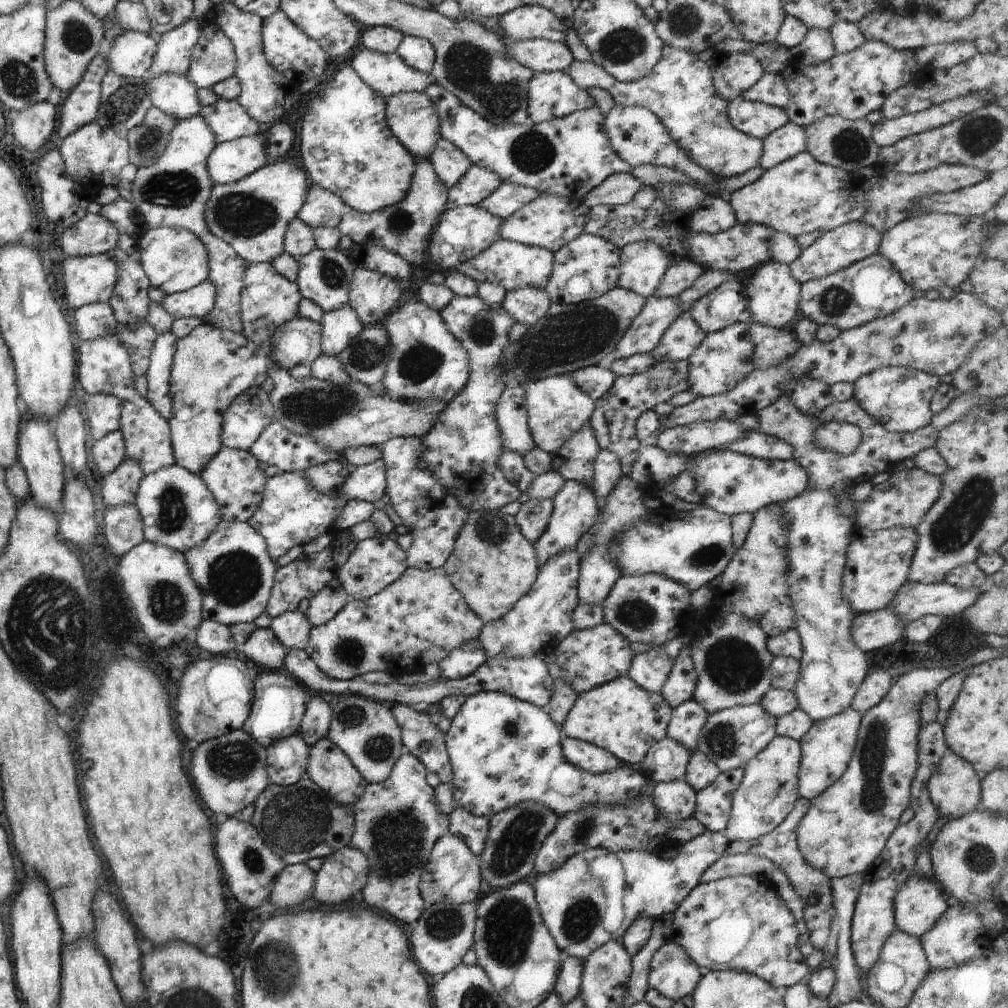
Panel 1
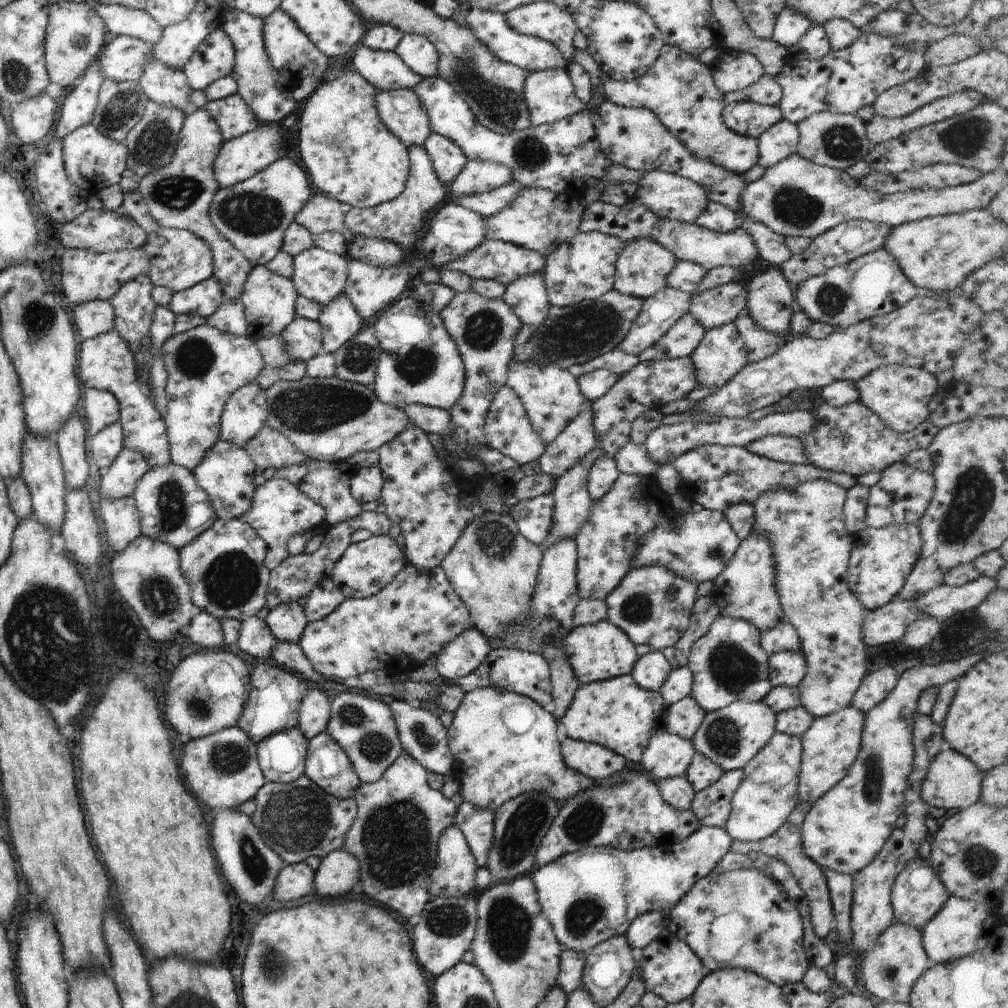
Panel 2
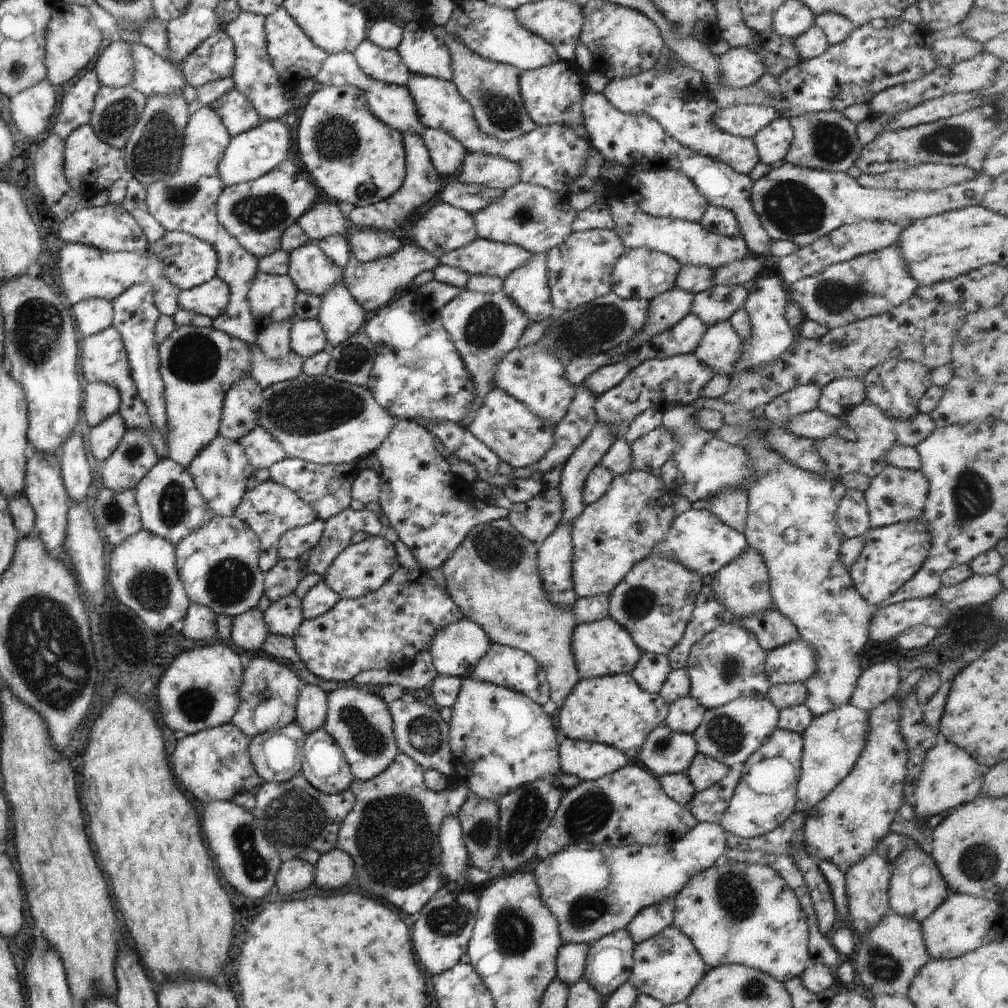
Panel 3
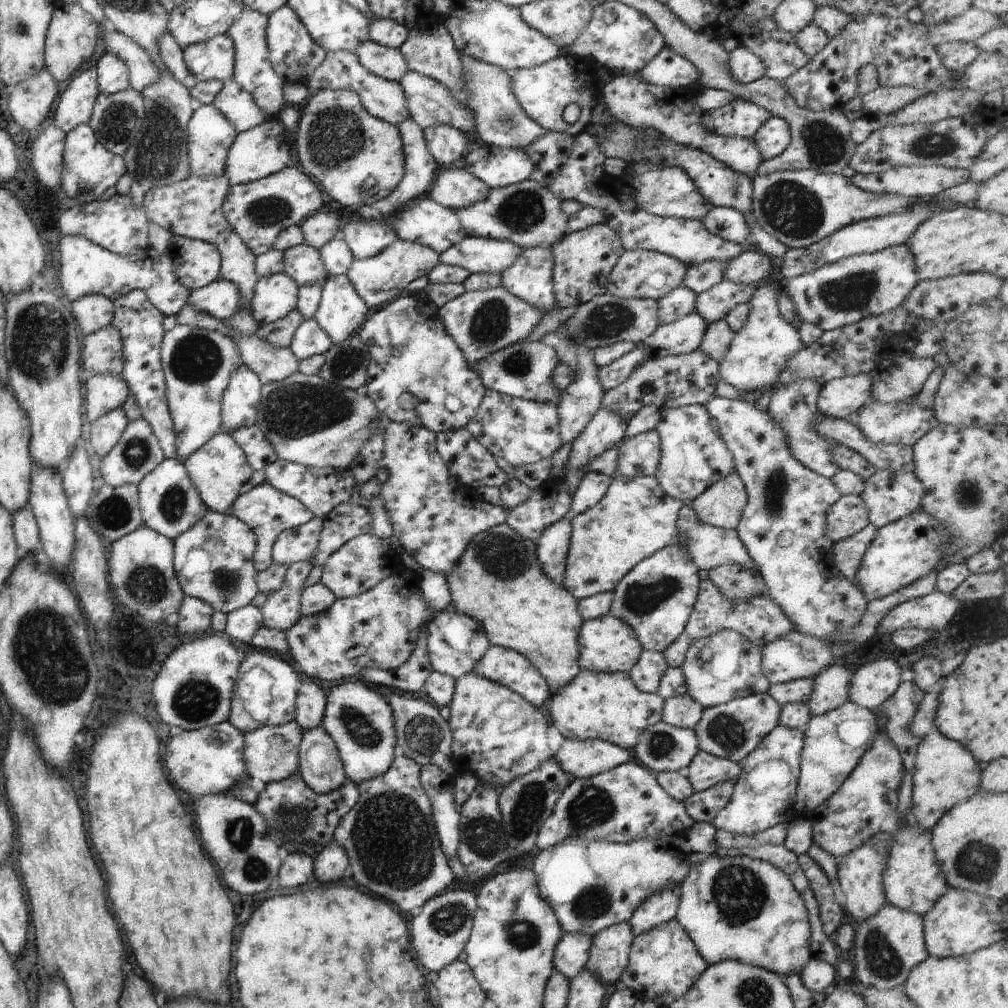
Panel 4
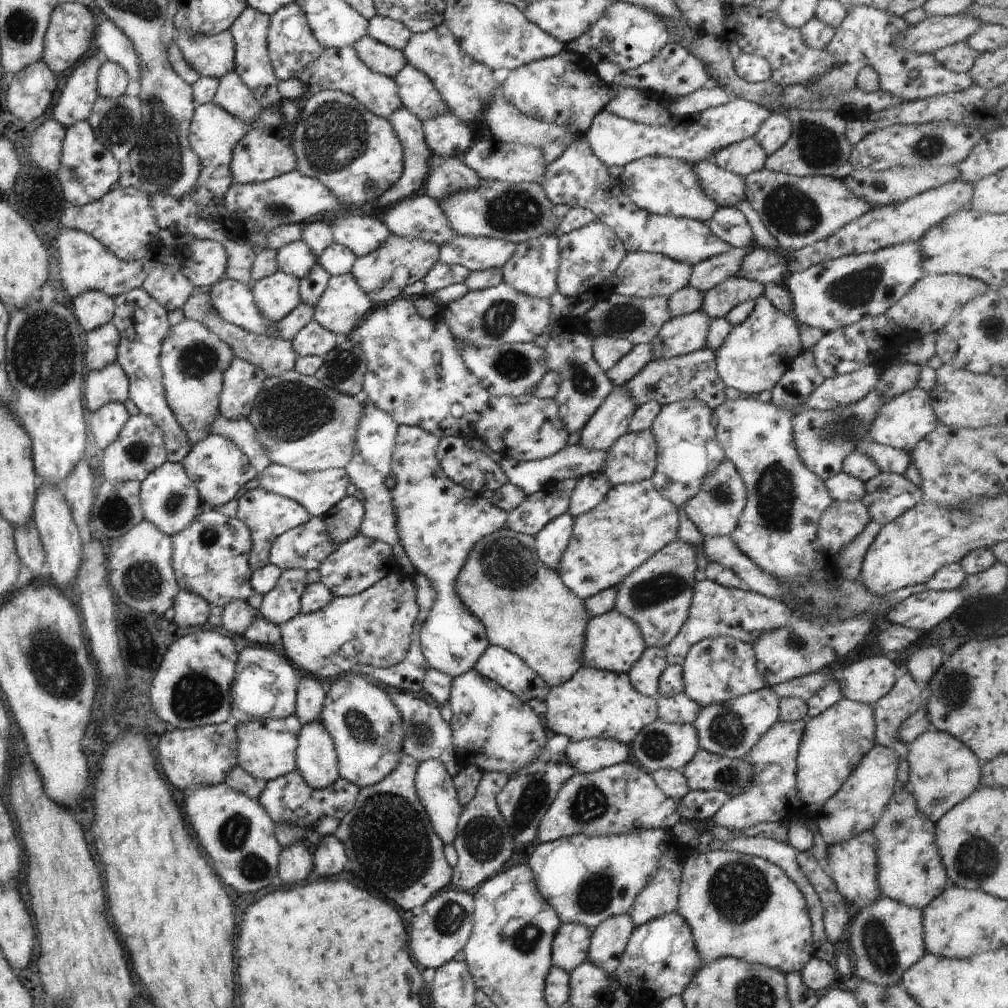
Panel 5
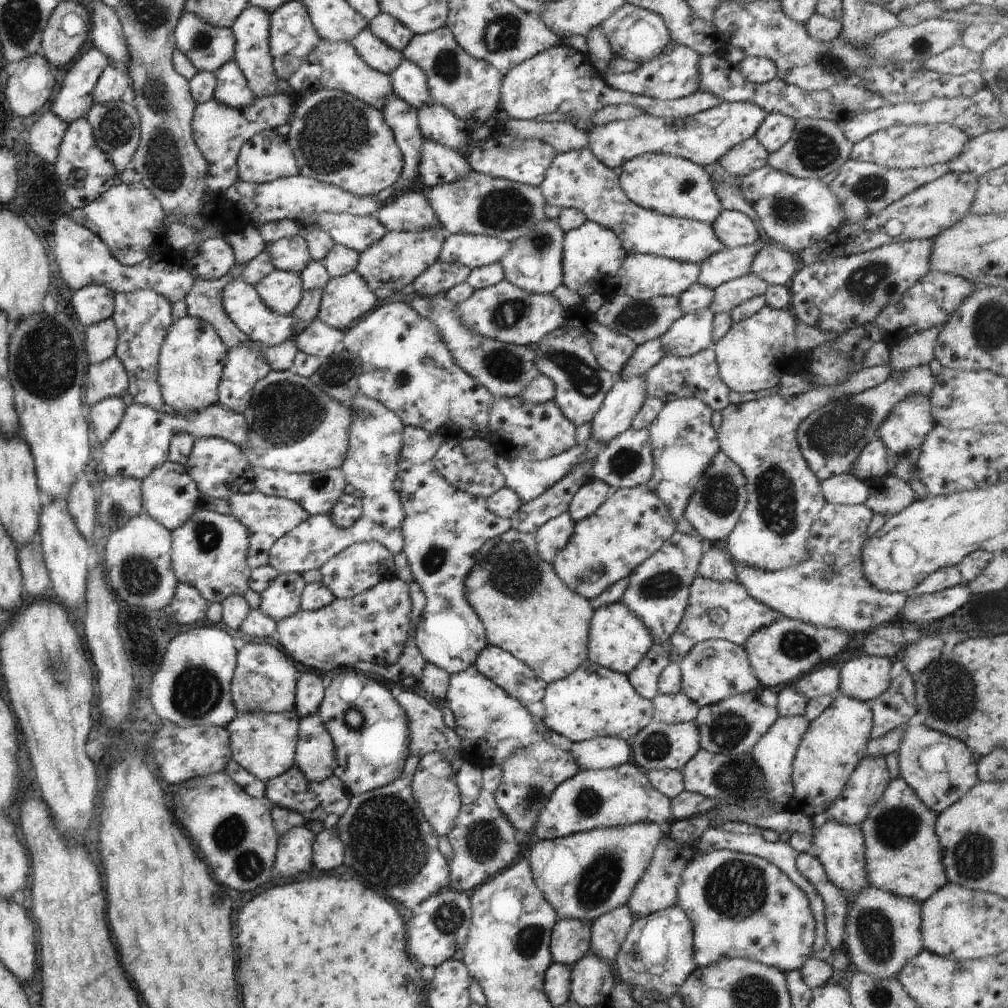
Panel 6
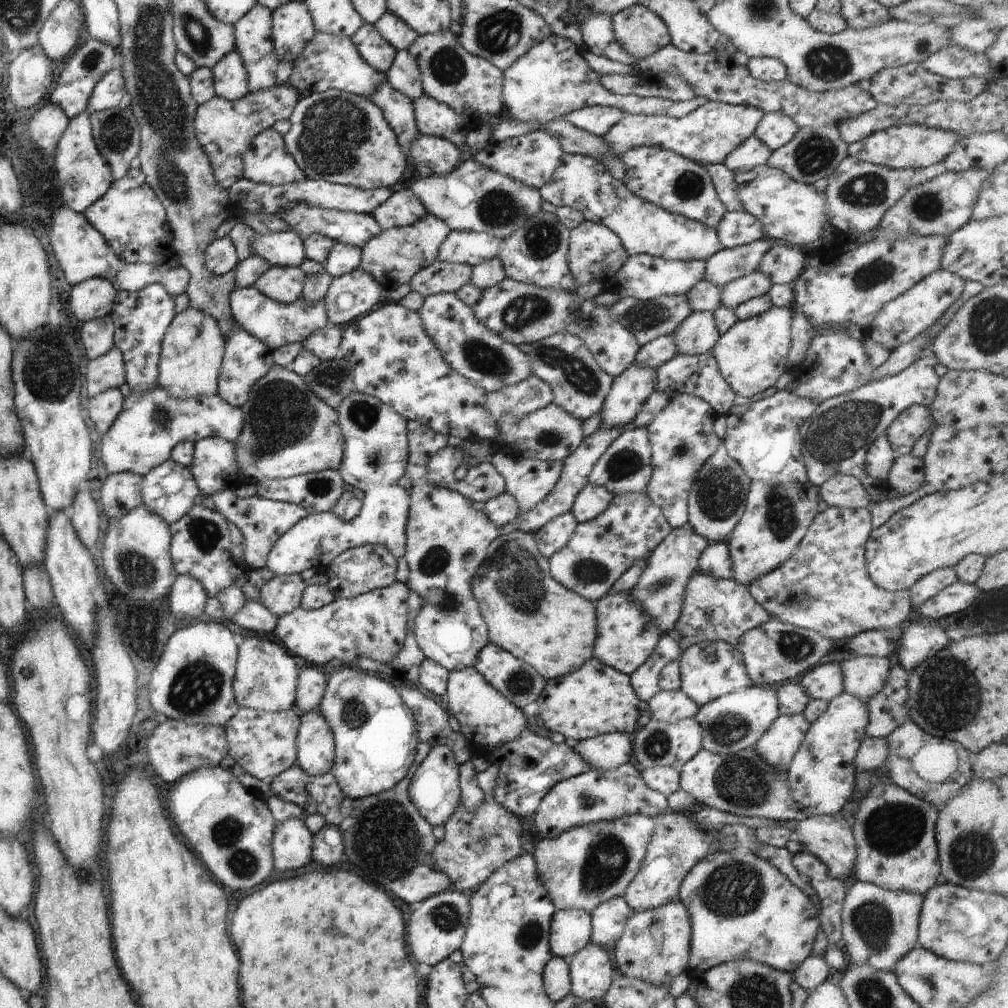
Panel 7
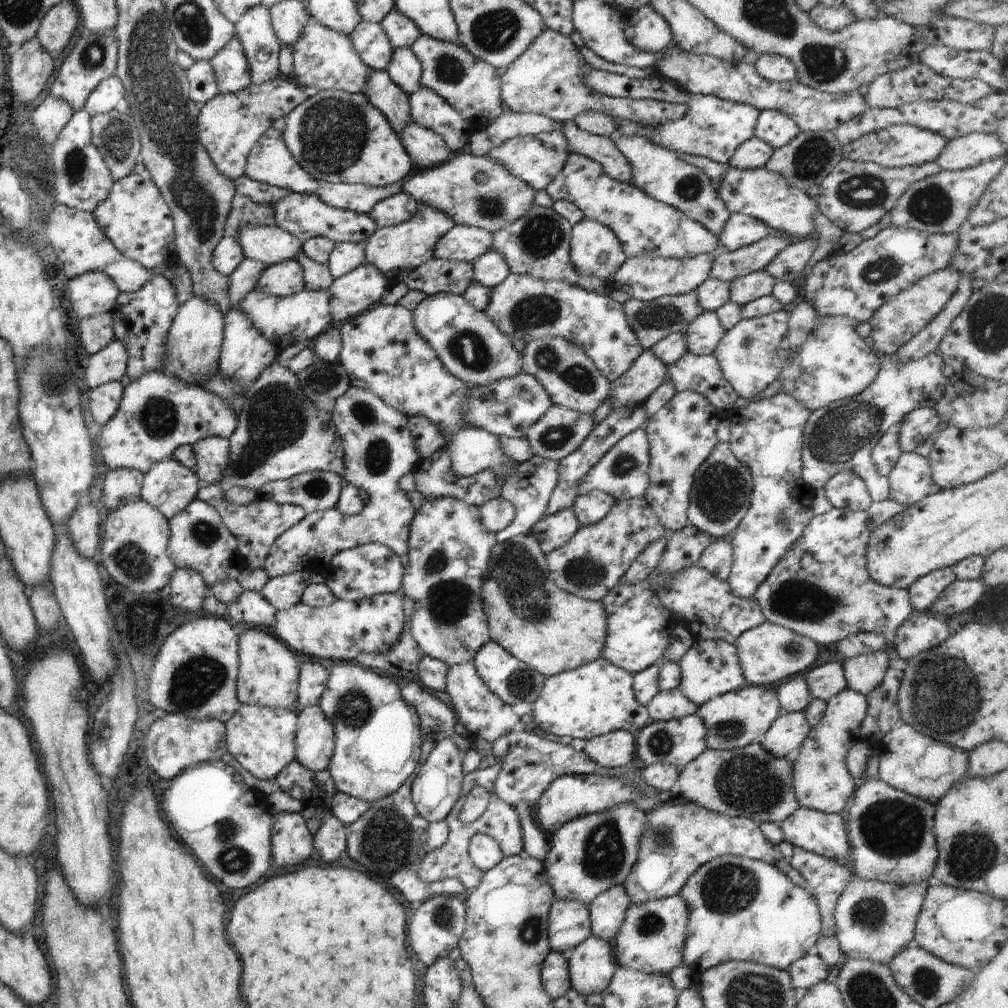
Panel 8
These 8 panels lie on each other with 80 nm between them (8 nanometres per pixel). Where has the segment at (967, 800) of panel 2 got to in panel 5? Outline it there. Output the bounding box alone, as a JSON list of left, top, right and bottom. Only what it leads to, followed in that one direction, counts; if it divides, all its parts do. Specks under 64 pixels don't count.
[905,728,982,824]

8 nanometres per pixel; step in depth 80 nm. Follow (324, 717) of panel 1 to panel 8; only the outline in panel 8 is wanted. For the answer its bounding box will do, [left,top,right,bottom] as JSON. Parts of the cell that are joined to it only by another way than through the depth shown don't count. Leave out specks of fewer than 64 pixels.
[296,662,328,707]

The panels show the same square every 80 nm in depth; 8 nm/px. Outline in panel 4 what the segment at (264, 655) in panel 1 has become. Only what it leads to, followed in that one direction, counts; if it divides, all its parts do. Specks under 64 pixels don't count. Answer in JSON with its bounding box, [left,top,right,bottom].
[224,604,262,644]

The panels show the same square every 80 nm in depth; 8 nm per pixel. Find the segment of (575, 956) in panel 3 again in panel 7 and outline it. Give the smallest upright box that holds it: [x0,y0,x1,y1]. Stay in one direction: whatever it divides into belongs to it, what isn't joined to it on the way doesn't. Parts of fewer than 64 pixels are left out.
[549,910,590,959]

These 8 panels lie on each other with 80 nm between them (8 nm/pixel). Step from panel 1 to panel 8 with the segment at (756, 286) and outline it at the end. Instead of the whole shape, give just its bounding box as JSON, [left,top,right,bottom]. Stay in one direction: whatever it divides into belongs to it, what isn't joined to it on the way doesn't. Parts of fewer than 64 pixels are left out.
[711,309,788,401]

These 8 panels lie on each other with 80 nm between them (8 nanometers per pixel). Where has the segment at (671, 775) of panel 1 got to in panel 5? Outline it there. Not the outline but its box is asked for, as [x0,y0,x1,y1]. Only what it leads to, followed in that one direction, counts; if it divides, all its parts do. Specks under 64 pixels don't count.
[630,720,698,774]

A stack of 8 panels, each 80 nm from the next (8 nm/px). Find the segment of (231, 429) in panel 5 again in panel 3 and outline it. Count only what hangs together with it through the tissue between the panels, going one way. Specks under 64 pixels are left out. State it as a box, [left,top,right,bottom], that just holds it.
[236,426,287,470]

